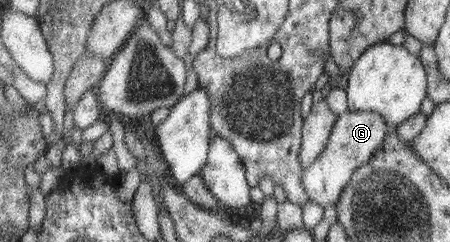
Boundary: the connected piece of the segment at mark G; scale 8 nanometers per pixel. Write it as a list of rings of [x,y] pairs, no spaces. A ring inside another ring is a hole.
[[[344,111],[338,120],[325,152],[312,164],[303,177],[303,185],[309,193],[309,200],[322,208],[337,205],[344,190],[350,185],[356,170],[371,162],[386,142],[393,128],[378,113]]]

